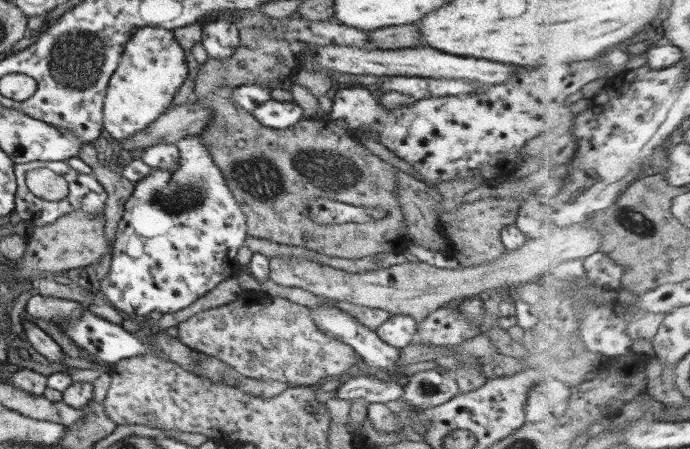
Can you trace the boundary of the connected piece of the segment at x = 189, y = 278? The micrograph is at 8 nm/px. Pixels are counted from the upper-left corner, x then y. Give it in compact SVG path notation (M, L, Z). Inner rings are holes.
M188 135L188 137L184 137L176 142L176 146L179 148L181 154L180 160L177 162L179 164L177 170L160 170L159 168L154 168L144 180L139 180L134 183L133 192L125 203L122 221L118 223L118 228L115 233L116 239L113 244L110 271L108 275L106 275L106 279L100 281L101 292L106 296L106 300L120 312L124 312L127 317L136 316L138 314L148 315L154 312L154 310L159 310L162 313L184 310L184 308L188 308L190 304L196 302L198 298L218 286L222 280L226 280L226 278L234 276L239 272L240 264L237 259L237 250L244 244L244 240L247 237L246 217L240 210L239 204L233 197L231 190L228 188L223 173L218 166L214 164L209 150L207 150L205 144L202 142L202 137L199 135Z

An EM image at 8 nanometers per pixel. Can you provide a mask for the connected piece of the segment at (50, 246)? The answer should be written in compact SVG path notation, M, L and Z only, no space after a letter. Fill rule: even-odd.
M73 210L55 220L52 224L33 227L33 233L26 238L24 254L15 261L22 279L35 275L35 269L43 270L43 274L55 274L72 268L84 268L100 262L108 252L108 241L104 237L105 218L103 214L90 214L81 210Z

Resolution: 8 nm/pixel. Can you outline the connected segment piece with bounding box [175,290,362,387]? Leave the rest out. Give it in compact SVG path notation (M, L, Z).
M242 290L235 301L225 305L209 308L198 312L177 326L176 338L180 343L199 351L205 355L212 356L228 367L235 369L242 376L256 380L271 382L279 380L294 386L318 386L321 381L336 378L344 372L350 371L352 367L362 364L360 356L344 342L328 336L322 332L311 316L311 308L303 306L290 300L271 296L264 300L264 294L252 294Z

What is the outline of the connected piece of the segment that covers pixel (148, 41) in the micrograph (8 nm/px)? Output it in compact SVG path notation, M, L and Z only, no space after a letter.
M139 28L125 44L118 68L110 77L103 102L103 126L121 142L134 138L171 107L174 94L188 76L186 55L171 30Z

